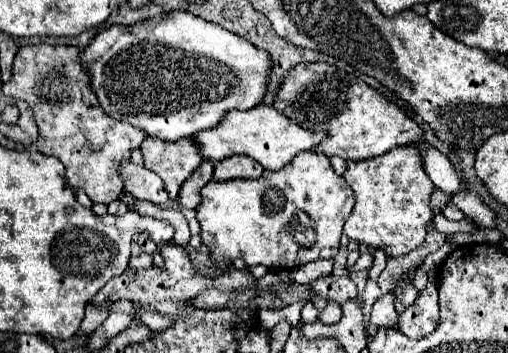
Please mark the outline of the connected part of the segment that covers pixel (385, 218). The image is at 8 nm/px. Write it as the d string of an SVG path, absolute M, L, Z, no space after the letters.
M397 147L373 159L349 161L345 181L355 191L355 209L343 227L343 233L349 239L371 247L385 247L387 255L395 257L405 255L423 243L427 223L431 221L429 195L435 187L421 165L417 147Z

